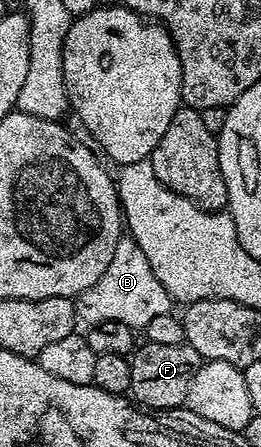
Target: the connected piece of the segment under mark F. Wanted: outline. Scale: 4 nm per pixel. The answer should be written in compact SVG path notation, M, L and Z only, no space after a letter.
M144 341L130 355L129 361L131 364L130 397L147 410L177 410L186 403L189 384L193 384L193 376L197 376L205 360L199 355L197 348L187 345L186 342L153 344Z

